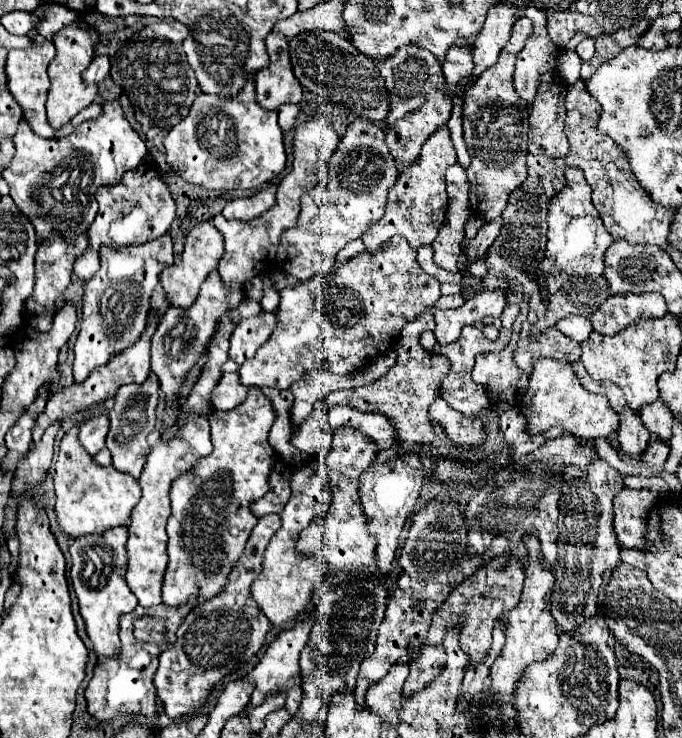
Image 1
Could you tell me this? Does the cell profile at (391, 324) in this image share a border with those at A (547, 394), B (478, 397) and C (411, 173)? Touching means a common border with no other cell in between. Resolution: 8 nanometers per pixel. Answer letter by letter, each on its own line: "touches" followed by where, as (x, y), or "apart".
A: apart
B: apart
C: touches (389, 240)

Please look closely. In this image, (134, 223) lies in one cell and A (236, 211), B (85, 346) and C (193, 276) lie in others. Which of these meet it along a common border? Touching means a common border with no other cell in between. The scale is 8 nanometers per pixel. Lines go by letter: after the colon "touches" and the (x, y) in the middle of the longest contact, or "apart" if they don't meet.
A: apart
B: touches (120, 247)
C: apart

